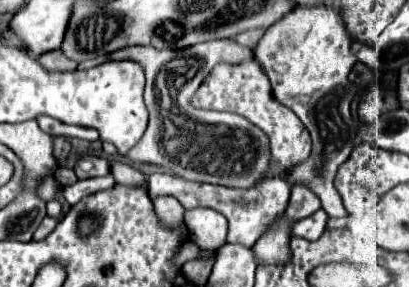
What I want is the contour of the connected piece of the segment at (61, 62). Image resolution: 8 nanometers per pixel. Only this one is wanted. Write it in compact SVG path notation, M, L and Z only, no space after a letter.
M61 49L49 51L49 53L41 55L39 57L39 63L45 69L49 69L49 71L73 71L73 69L77 69L77 63L73 63L71 59L67 59Z

